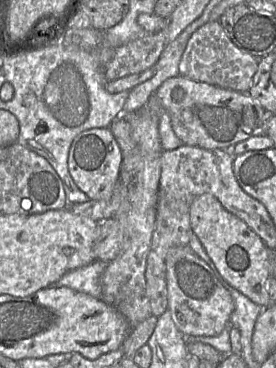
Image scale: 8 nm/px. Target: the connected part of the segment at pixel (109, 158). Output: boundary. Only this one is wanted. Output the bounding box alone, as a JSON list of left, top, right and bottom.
[68,128,121,201]

